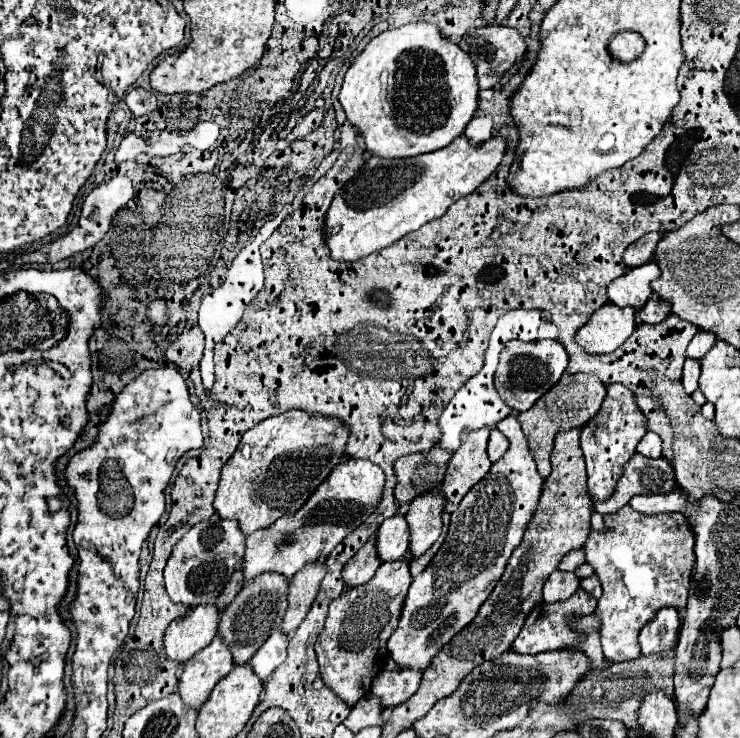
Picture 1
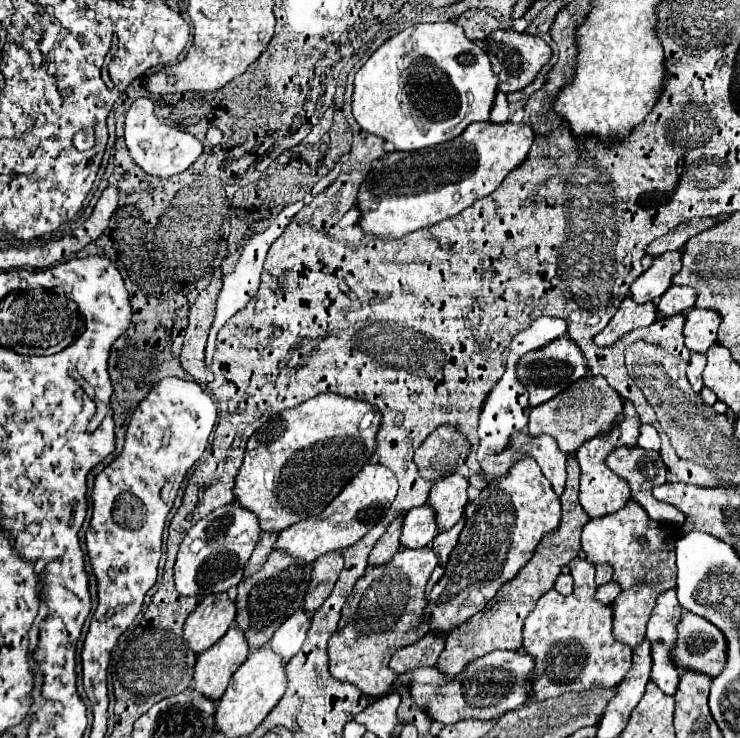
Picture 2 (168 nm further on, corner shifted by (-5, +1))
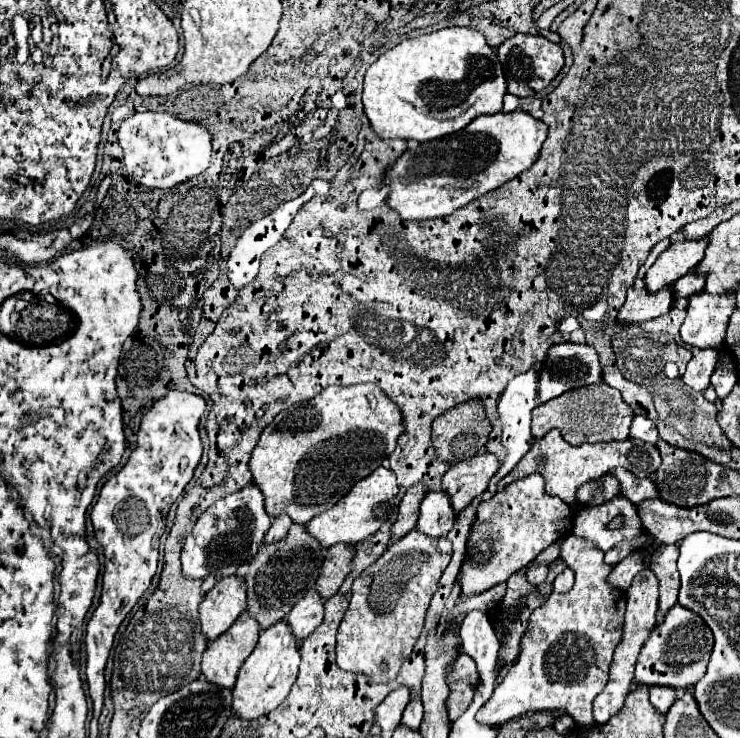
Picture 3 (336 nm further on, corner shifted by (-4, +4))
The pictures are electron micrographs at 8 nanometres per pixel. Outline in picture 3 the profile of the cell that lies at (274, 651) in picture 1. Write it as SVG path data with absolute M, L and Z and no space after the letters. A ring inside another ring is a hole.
M316 590L306 592L306 596L290 610L286 622L290 624L298 640L310 636L324 620L324 600Z

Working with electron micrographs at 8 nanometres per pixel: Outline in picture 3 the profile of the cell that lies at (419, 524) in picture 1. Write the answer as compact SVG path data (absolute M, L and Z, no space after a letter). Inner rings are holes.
M480 454L454 464L442 478L444 490L452 500L452 508L456 512L464 510L476 496L480 496L488 488L490 478L498 470L500 460L494 454Z

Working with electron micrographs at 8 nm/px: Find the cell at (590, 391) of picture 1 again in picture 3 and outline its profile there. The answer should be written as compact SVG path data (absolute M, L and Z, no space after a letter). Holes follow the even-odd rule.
M606 382L592 384L586 388L570 390L554 400L548 400L532 410L532 436L542 438L552 428L562 432L562 438L574 446L578 444L594 444L594 442L612 442L612 440L626 440L630 422L634 418L632 408L622 400L620 392L608 386Z

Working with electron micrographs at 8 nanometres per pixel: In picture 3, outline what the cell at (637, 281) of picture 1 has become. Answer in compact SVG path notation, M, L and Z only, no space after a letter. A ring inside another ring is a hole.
M682 240L670 244L658 260L648 268L646 272L646 288L650 292L658 292L664 286L674 284L678 278L688 274L690 270L696 268L698 262L704 260L704 250L706 250L708 240Z

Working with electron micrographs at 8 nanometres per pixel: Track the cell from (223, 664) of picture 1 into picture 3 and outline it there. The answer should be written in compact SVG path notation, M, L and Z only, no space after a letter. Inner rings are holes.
M242 612L242 616L238 616L238 620L222 636L218 636L218 640L208 644L202 656L204 678L212 684L232 688L240 666L258 642L258 632L258 622L248 612Z

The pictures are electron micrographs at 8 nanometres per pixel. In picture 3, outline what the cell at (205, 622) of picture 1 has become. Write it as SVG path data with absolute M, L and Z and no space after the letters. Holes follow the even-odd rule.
M226 576L204 596L200 604L200 624L208 640L226 632L232 622L246 610L246 580L242 576Z

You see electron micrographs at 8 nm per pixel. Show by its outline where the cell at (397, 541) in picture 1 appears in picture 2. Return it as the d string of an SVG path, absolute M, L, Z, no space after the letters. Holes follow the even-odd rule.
M429 505L405 513L401 529L401 549L421 549L437 535L435 515Z

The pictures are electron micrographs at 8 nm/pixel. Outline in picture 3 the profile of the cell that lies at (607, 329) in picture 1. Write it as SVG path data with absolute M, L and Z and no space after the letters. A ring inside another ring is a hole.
M672 286L660 292L648 292L646 288L630 288L624 306L618 312L618 322L644 322L666 314L672 308L674 290Z

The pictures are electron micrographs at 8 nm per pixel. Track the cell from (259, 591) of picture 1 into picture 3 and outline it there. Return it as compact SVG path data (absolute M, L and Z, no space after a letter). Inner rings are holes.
M292 524L290 532L280 542L264 544L258 550L246 572L246 584L248 584L248 612L258 620L260 628L268 628L274 622L282 620L290 612L290 608L310 588L314 588L326 552L328 550L324 550L306 532L304 524Z

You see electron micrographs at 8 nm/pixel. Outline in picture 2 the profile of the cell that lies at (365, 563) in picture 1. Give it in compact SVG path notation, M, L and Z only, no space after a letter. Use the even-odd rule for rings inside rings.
M397 517L397 519L391 521L391 525L383 533L383 537L377 541L377 545L373 547L373 551L371 551L369 559L367 559L369 567L381 567L383 563L387 563L399 551L401 523L403 523L403 517Z

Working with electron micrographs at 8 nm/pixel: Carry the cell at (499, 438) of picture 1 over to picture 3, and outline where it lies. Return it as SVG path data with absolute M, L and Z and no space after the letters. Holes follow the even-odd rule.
M550 430L546 434L546 438L536 440L530 448L530 452L520 460L520 464L504 478L500 480L500 488L506 488L508 484L512 484L514 480L526 478L530 474L540 474L544 478L544 490L548 496L558 496L560 500L564 500L570 508L574 508L576 512L583 508L582 502L576 498L576 490L584 484L594 480L596 476L604 476L610 468L622 466L626 470L630 470L634 476L638 478L648 478L656 472L656 468L660 466L660 452L656 446L646 444L646 442L638 442L634 438L628 438L624 442L608 442L608 444L582 444L582 446L572 446L568 444L558 430Z

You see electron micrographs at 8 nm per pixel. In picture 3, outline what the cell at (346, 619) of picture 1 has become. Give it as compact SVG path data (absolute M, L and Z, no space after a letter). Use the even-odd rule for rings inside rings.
M410 530L402 540L394 540L352 584L352 600L338 628L338 666L350 672L362 672L374 682L394 680L422 632L428 604L438 590L438 580L450 558L452 542L446 536L432 538Z

